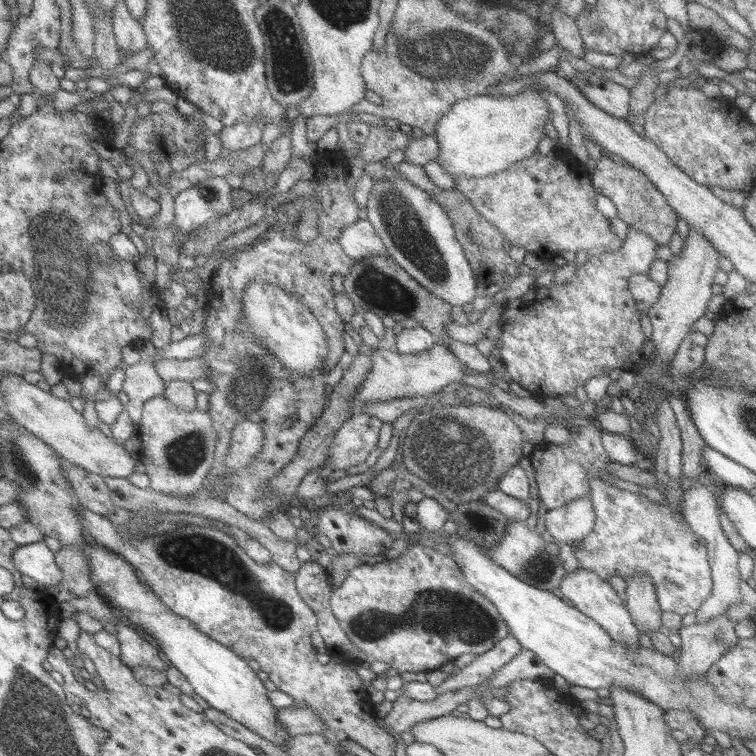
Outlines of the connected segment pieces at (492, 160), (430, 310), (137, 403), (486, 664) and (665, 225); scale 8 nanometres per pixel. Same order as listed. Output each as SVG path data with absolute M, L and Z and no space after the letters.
M525 88L511 97L483 94L453 102L432 131L437 140L434 161L451 179L479 179L505 171L510 164L527 158L545 136L543 126L549 120L542 97L535 90Z
M365 257L351 263L347 273L343 275L343 292L352 304L364 311L372 312L377 316L389 316L393 321L404 318L413 318L421 328L435 336L435 342L449 349L451 338L446 336L444 326L453 323L451 306L441 298L429 294L421 288L399 265L389 257Z
M145 342L138 347L140 360L127 365L124 370L125 377L121 385L121 392L127 397L126 410L131 423L139 424L141 419L141 407L143 403L155 396L163 396L165 384L155 372L153 354L156 348L152 344Z
M507 634L481 655L475 655L471 662L462 666L460 670L448 676L445 681L435 687L435 694L439 695L447 691L461 689L463 687L475 687L483 680L504 666L511 658L514 658L522 650L520 644L513 636Z
M602 155L591 161L590 184L596 194L603 195L613 202L616 217L627 227L649 235L657 245L667 245L671 235L675 234L678 217L667 206L661 194L635 168L626 163L615 163L608 156Z

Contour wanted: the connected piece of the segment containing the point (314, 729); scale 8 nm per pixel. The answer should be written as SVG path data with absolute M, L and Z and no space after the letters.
M289 706L277 711L277 722L283 728L283 732L287 732L287 736L297 736L300 734L322 734L323 731L329 730L315 712L311 712L309 708L295 708Z

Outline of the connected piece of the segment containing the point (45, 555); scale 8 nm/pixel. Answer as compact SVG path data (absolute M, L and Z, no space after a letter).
M43 541L17 545L11 554L11 563L19 575L28 576L39 589L52 589L60 580L59 570Z

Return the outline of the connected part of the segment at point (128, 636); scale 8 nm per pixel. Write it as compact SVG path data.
M124 620L117 622L116 638L120 652L118 660L126 668L148 667L154 672L163 673L169 667L159 655L160 651L151 646L151 639L141 637Z

